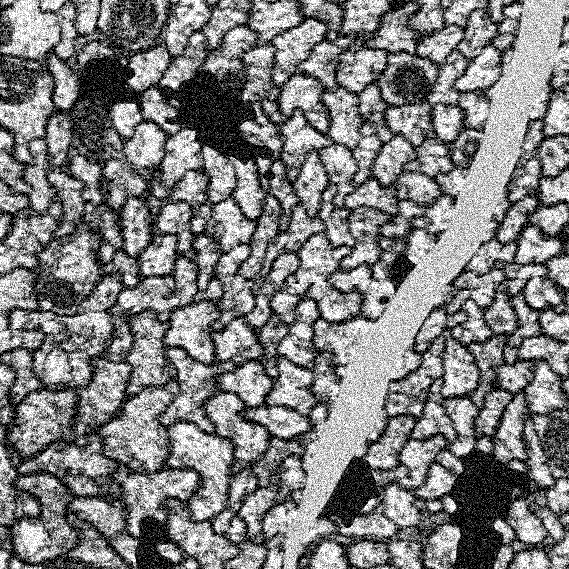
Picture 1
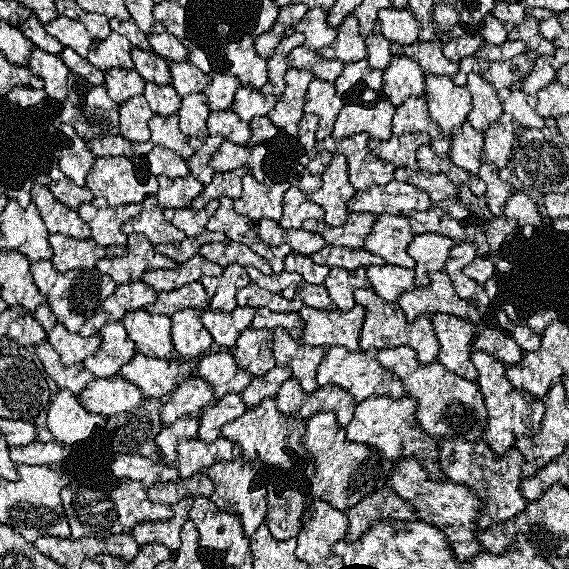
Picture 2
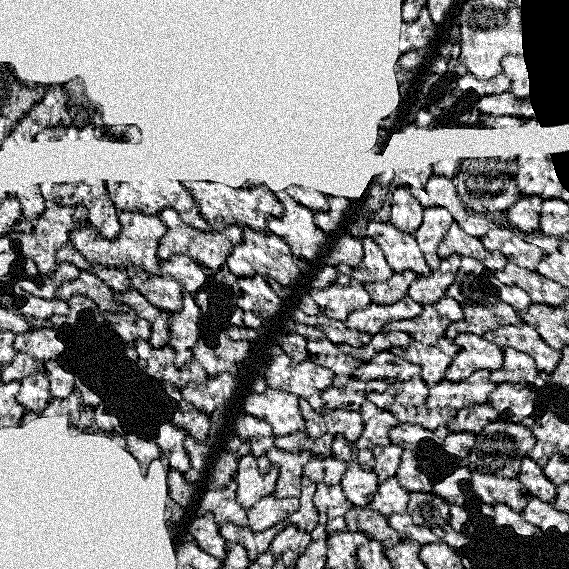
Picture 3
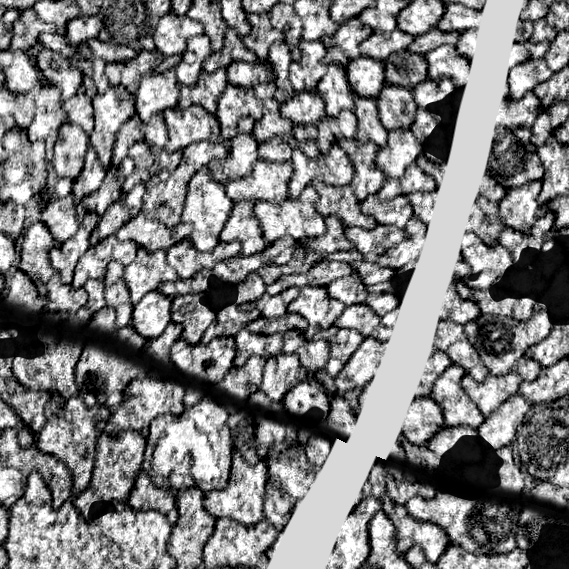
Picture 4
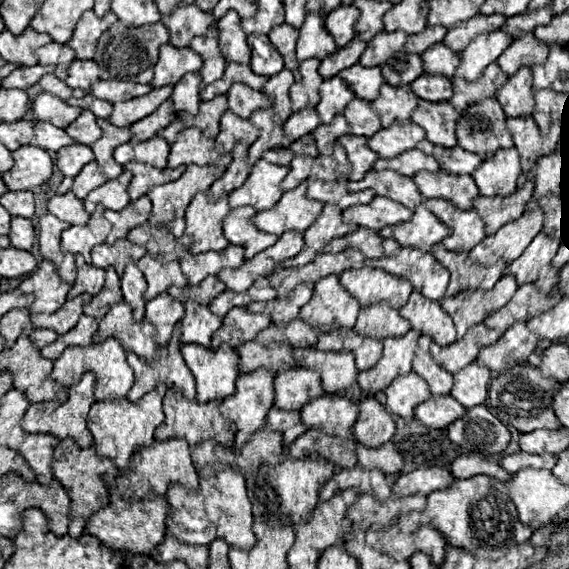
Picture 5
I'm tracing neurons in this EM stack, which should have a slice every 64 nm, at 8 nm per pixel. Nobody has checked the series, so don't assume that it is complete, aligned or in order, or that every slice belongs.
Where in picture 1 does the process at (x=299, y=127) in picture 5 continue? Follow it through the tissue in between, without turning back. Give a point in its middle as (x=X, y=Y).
(x=420, y=250)

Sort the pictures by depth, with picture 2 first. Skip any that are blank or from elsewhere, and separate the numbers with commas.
2, 4, 3, 1, 5

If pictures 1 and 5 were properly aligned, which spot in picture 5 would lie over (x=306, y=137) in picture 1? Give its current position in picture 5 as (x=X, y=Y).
(x=425, y=220)

